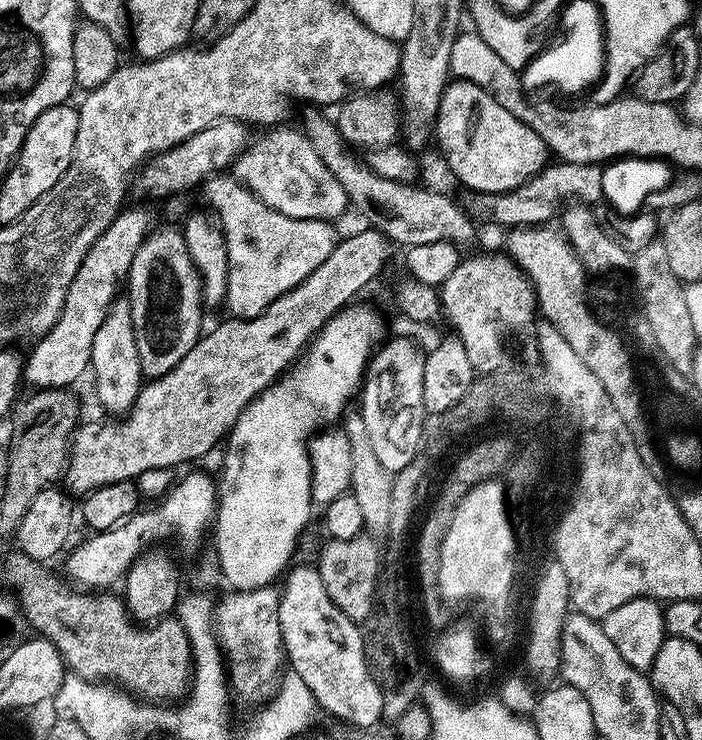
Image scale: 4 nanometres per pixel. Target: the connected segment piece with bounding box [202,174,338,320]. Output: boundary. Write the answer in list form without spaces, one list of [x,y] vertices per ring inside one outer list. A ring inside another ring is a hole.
[[[217,174],[203,185],[207,207],[214,213],[228,246],[228,298],[226,308],[237,320],[253,320],[282,294],[294,290],[330,254],[338,235],[326,220],[299,220],[278,214],[231,174]]]

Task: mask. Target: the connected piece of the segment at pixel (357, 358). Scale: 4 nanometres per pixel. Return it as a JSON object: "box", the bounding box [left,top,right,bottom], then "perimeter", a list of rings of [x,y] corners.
{"box":[214,303,385,592],"perimeter":[[[360,303],[343,308],[338,315],[325,322],[299,363],[261,396],[248,403],[246,410],[242,410],[238,422],[234,422],[226,437],[224,465],[218,472],[214,547],[221,562],[221,573],[225,575],[229,589],[249,592],[255,588],[269,587],[275,581],[272,579],[276,575],[279,577],[293,563],[292,555],[296,552],[296,543],[299,542],[300,535],[314,511],[312,463],[308,457],[307,443],[317,430],[331,429],[335,425],[332,423],[336,419],[337,423],[349,411],[348,403],[357,399],[369,371],[374,355],[372,343],[385,339],[383,318],[374,309]]]}

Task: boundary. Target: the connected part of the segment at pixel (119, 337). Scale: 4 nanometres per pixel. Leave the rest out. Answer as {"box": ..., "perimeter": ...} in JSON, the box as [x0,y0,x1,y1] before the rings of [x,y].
{"box":[91,298,142,414],"perimeter":[[[117,298],[106,314],[92,347],[91,375],[96,375],[94,397],[108,414],[127,414],[132,411],[142,387],[142,373],[138,358],[138,342],[134,334],[134,318],[127,299]]]}

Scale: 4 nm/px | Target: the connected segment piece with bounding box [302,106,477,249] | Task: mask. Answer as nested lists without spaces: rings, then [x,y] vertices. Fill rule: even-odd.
[[[309,107],[304,116],[302,131],[314,146],[314,154],[326,162],[326,170],[338,178],[338,186],[348,196],[349,205],[357,208],[365,216],[367,223],[376,231],[387,236],[393,245],[404,244],[405,249],[422,246],[426,242],[450,242],[457,246],[464,246],[467,240],[476,236],[477,225],[463,207],[460,208],[448,196],[440,192],[431,192],[428,188],[420,188],[416,184],[394,182],[390,178],[379,176],[368,163],[355,156],[350,150],[348,141],[342,138],[335,119],[323,116],[321,109]]]

